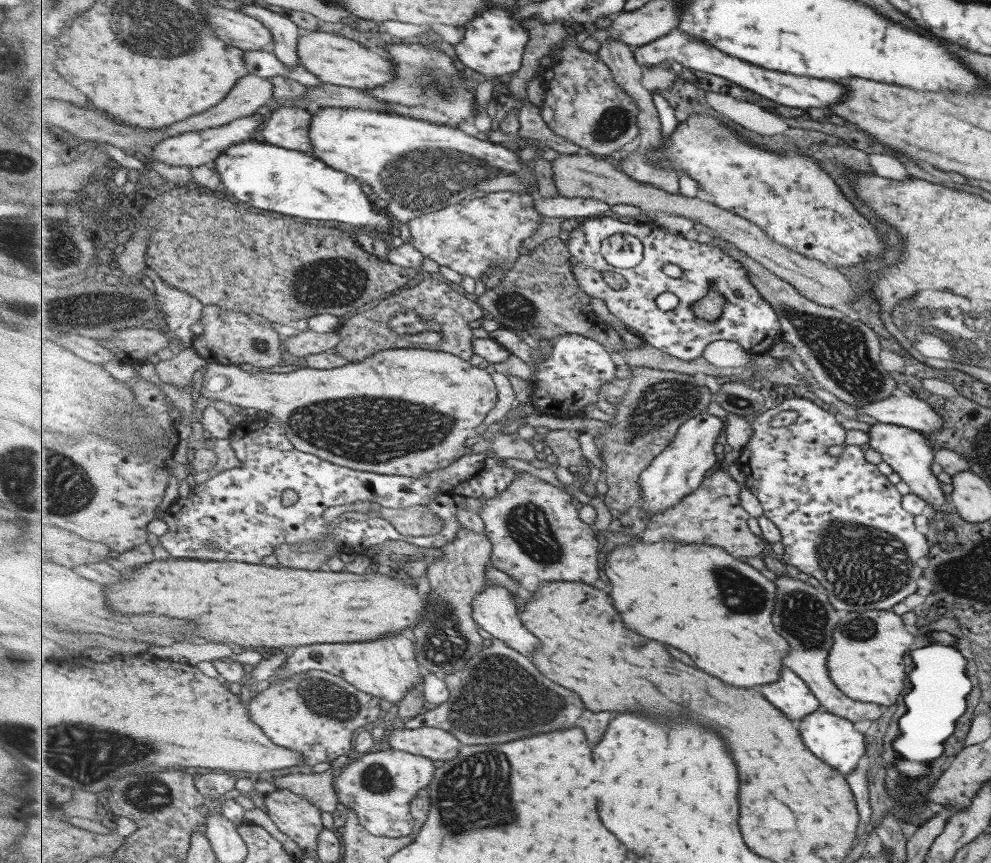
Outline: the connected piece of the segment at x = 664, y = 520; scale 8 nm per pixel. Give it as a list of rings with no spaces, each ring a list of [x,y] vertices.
[[[723,466],[707,477],[697,491],[691,492],[681,503],[667,512],[653,516],[643,529],[644,541],[649,543],[673,540],[683,544],[711,544],[725,548],[731,556],[742,559],[743,556],[757,556],[765,550],[765,542],[755,536],[749,528],[749,511],[741,505],[741,486]]]

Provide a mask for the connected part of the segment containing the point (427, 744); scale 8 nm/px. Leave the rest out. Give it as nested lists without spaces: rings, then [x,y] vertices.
[[[433,727],[397,729],[387,737],[387,742],[387,745],[384,745],[387,748],[442,761],[457,758],[463,745],[454,733]]]

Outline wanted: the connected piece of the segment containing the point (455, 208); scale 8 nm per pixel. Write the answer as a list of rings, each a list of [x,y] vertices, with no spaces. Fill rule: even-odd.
[[[506,191],[489,193],[483,198],[465,199],[459,201],[459,204],[452,204],[438,211],[419,212],[419,216],[411,216],[410,234],[415,248],[424,254],[425,260],[433,259],[441,266],[447,266],[476,281],[487,276],[493,268],[510,271],[522,256],[519,250],[523,242],[535,236],[542,222],[543,213],[539,212],[537,197]]]

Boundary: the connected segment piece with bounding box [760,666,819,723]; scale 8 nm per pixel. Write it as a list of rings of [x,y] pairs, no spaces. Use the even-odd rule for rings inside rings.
[[[787,666],[782,670],[781,680],[761,687],[760,691],[796,723],[819,710],[819,700],[809,690],[809,686]]]

